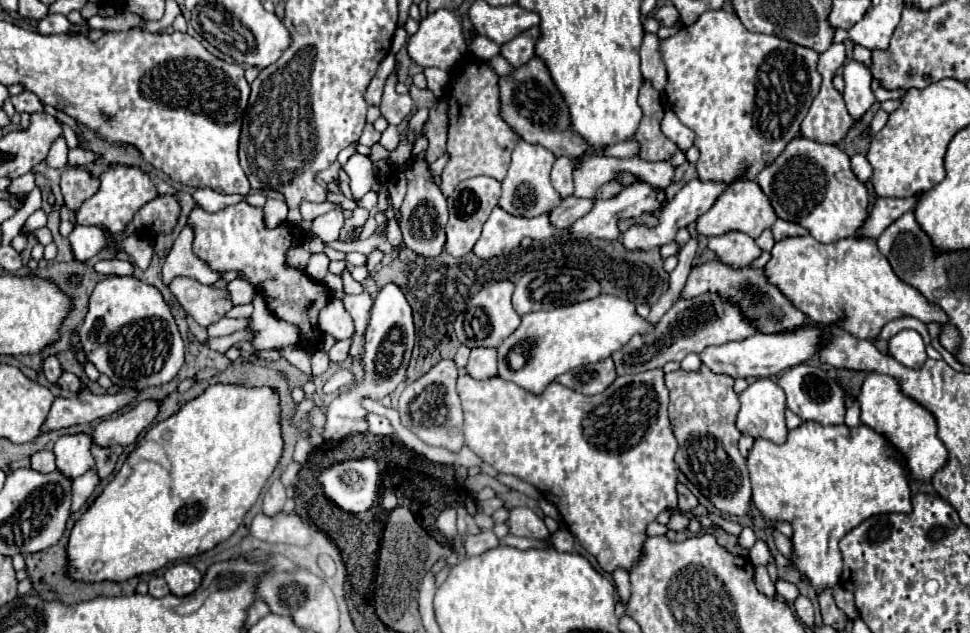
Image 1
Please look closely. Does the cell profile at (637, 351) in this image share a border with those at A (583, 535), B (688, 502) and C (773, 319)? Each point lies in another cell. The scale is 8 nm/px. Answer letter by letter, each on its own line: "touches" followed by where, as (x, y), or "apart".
A: touches (639, 372)
B: apart
C: touches (726, 302)

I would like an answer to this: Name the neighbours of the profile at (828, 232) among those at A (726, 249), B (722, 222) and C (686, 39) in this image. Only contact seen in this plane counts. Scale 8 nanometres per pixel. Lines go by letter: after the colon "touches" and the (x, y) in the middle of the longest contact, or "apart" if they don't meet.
A: apart
B: touches (768, 199)
C: touches (775, 158)

